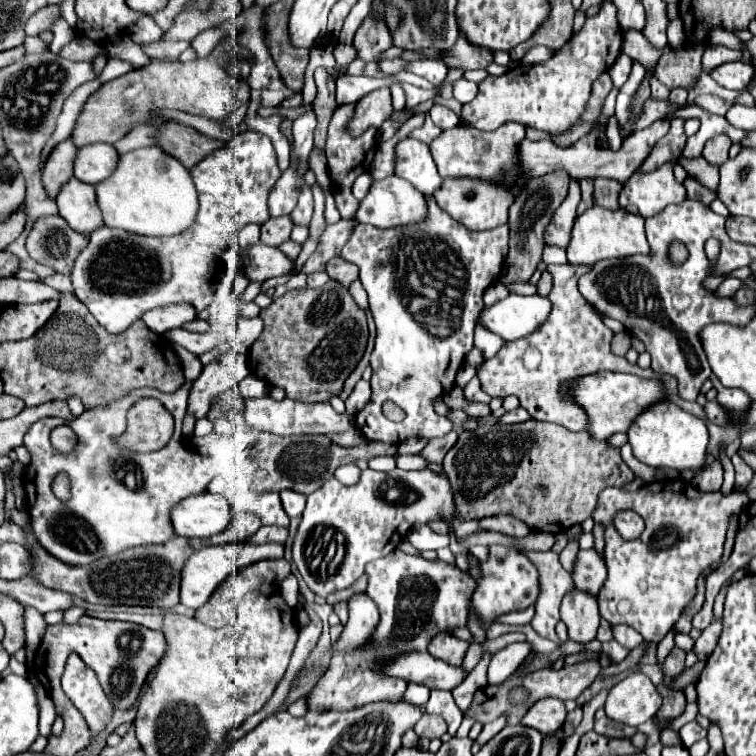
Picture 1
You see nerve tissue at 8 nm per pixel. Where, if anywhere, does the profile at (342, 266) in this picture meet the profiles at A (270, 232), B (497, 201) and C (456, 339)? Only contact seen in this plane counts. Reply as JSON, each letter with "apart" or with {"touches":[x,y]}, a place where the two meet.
{"A":"apart","B":"apart","C":{"touches":[353,263]}}

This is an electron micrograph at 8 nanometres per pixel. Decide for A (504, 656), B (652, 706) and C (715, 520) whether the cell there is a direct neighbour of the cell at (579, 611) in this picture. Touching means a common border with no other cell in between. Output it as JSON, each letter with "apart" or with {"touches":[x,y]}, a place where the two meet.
{"A":"apart","B":"apart","C":{"touches":[597,608]}}

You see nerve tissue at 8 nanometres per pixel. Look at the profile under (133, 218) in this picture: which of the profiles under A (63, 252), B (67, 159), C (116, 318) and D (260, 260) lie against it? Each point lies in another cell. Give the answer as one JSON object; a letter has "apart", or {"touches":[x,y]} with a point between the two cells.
{"A":"apart","B":"apart","C":{"touches":[165,236]},"D":"apart"}

